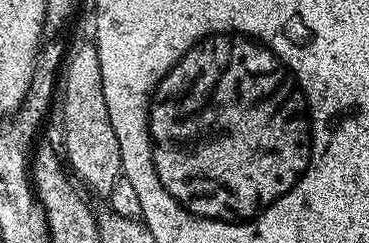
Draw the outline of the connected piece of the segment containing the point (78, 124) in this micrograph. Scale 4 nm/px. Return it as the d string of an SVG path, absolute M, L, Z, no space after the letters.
M86 42L65 57L60 89L67 95L66 144L69 145L71 156L69 167L73 175L79 181L82 179L92 191L109 194L112 186L116 186L122 177L120 142L116 142L116 130L112 130L112 118L108 118L104 82L100 78L100 58L93 43Z

